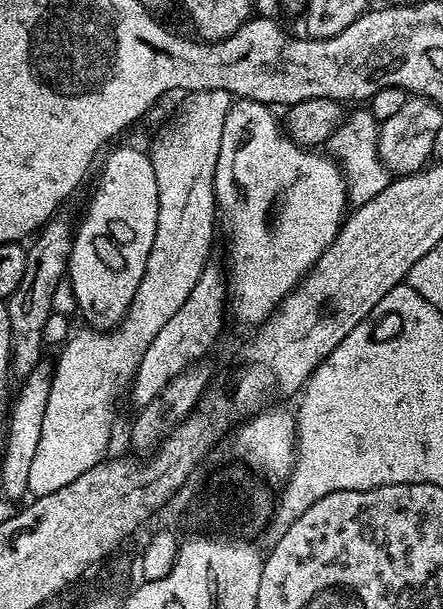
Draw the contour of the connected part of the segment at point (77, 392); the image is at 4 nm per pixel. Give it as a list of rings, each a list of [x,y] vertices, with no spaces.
[[[217,89],[189,92],[185,97],[188,98],[181,103],[176,122],[169,129],[162,130],[160,138],[150,148],[154,179],[158,179],[158,231],[154,235],[150,259],[146,259],[142,283],[138,283],[138,291],[120,321],[119,331],[101,331],[91,327],[83,327],[77,333],[75,330],[59,350],[60,358],[54,361],[50,399],[42,419],[42,439],[38,439],[38,451],[34,451],[34,459],[30,462],[28,491],[33,498],[59,491],[66,487],[66,483],[74,483],[78,475],[105,460],[107,453],[104,452],[108,449],[108,400],[112,397],[116,377],[122,376],[128,365],[132,371],[139,367],[148,344],[189,298],[194,283],[210,264],[212,224],[218,213],[216,188],[212,184],[216,178],[218,147],[222,143],[222,123],[226,123],[226,111],[230,111],[234,98],[232,94]]]

